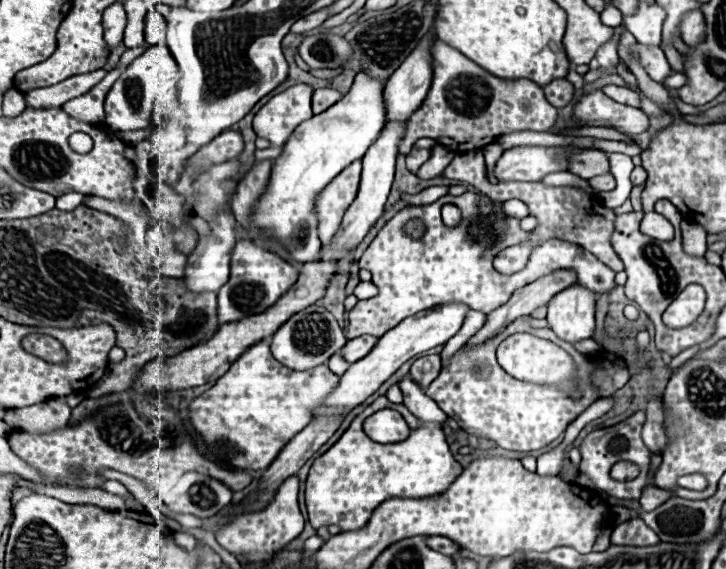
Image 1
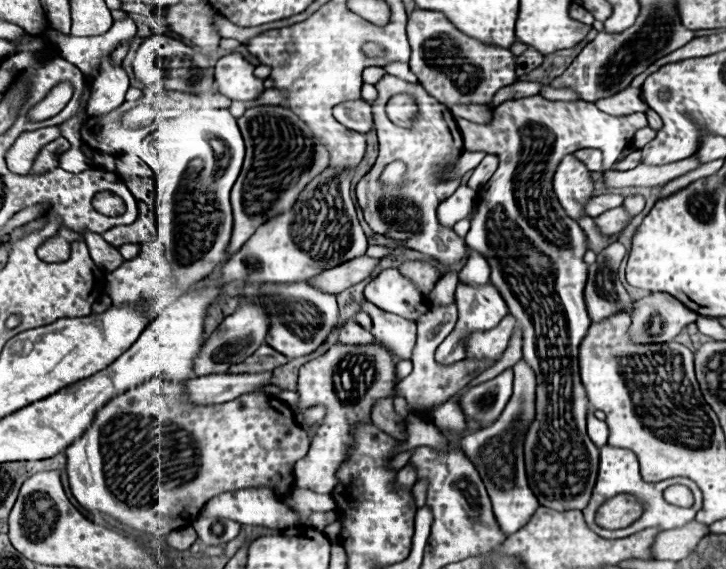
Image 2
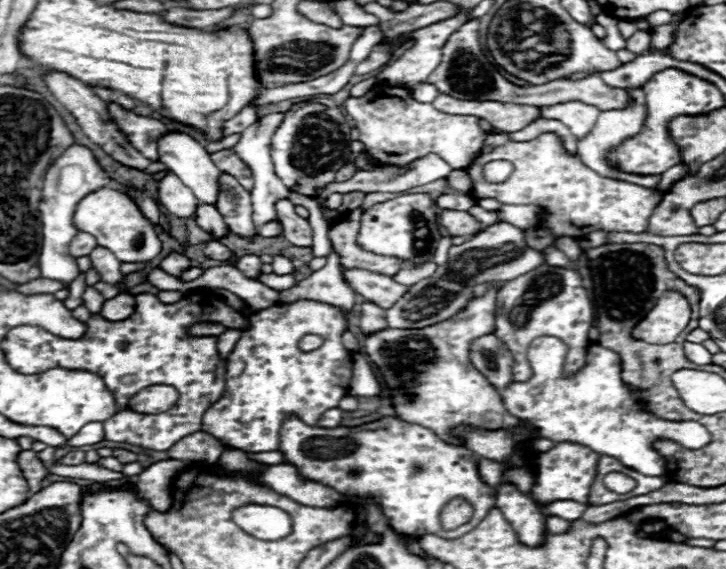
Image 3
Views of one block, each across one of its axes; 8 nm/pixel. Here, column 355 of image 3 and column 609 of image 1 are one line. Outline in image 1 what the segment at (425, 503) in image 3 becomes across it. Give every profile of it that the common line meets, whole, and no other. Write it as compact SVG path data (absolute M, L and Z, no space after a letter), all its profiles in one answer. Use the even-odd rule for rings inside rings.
M636 412L634 416L626 418L620 424L602 428L602 430L594 430L586 436L586 440L580 445L581 462L579 466L580 472L586 475L586 478L592 480L592 484L598 490L604 490L606 494L614 496L614 498L626 498L626 500L638 500L642 494L642 488L648 484L648 470L650 470L650 450L644 446L642 438L640 438L640 430L644 424L644 414ZM618 460L630 460L634 464L640 466L640 474L638 478L630 480L630 482L618 482L614 478L610 478L610 468L612 464L616 464Z

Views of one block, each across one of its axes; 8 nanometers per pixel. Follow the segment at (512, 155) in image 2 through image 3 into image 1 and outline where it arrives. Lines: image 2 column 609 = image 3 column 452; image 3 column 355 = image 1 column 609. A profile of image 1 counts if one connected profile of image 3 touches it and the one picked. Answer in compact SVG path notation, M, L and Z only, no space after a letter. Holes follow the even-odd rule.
M600 90L582 96L582 100L574 106L574 118L576 118L574 128L610 126L626 136L640 134L648 128L648 116L640 108L618 104Z

